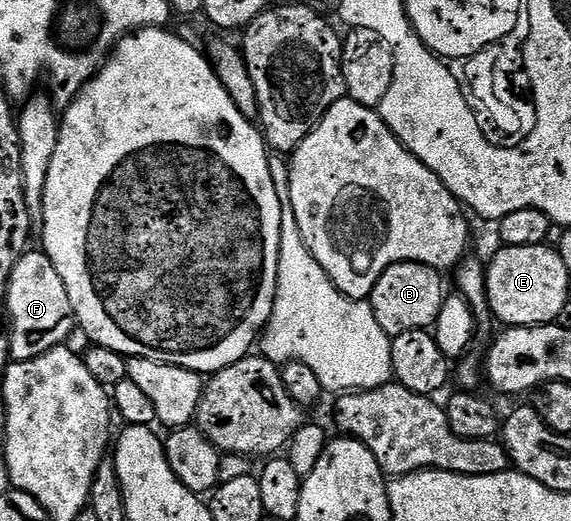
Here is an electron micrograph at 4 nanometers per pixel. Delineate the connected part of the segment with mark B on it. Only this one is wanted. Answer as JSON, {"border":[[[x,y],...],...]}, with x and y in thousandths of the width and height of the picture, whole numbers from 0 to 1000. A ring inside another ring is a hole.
{"border":[[[692,505],[667,524],[646,576],[660,624],[674,631],[681,645],[695,645],[718,635],[746,635],[771,618],[776,603],[779,564],[778,530],[743,505]]]}

